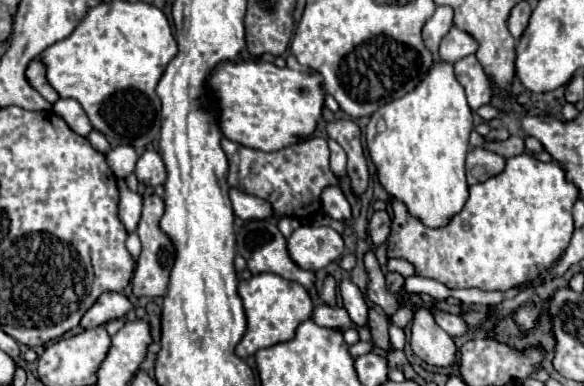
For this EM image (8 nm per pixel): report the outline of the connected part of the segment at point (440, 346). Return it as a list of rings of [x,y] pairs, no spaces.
[[[404,288],[398,294],[398,304],[414,306],[412,316],[412,350],[418,358],[422,358],[426,364],[432,366],[448,366],[456,358],[456,346],[454,340],[434,322],[434,316],[426,308],[420,294],[410,294]]]

